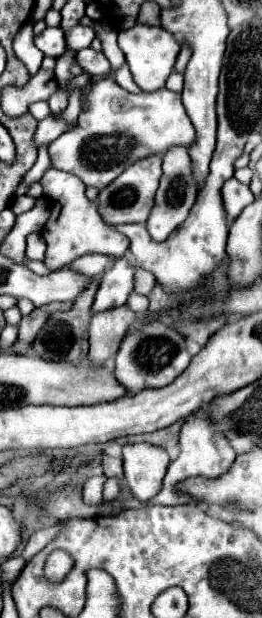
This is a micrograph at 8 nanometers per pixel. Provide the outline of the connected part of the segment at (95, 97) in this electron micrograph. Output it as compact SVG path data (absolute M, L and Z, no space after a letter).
M114 79L100 81L90 87L86 107L82 109L76 127L62 133L48 145L52 167L74 173L88 187L104 189L126 167L150 157L164 155L168 149L182 145L190 147L196 141L196 129L190 123L180 95L166 87L152 93L128 93Z

